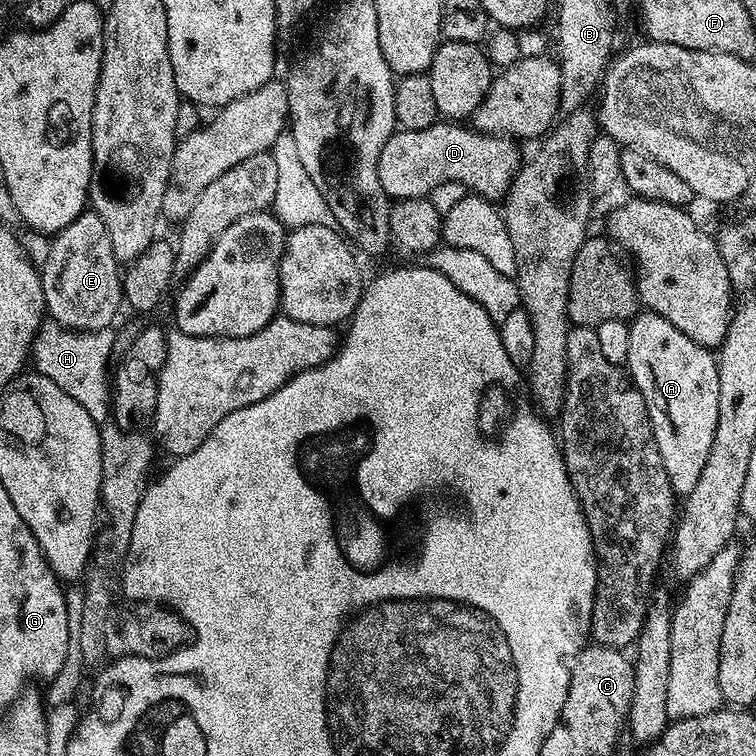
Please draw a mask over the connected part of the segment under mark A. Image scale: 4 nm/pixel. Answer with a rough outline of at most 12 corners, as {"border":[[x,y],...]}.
{"border":[[657,312],[626,371],[677,497],[718,426],[717,357]]}

